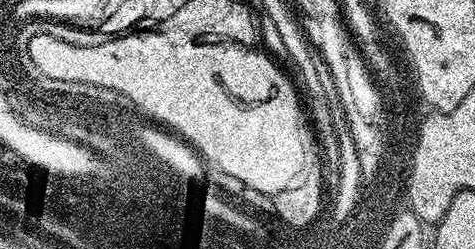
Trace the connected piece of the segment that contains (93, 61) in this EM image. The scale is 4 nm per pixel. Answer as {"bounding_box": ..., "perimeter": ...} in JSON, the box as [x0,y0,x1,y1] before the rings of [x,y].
{"bounding_box":[28,32,319,196],"perimeter":[[[150,32],[137,33],[95,40],[91,47],[69,44],[55,36],[35,35],[29,42],[28,56],[32,67],[45,77],[115,89],[148,119],[162,124],[194,147],[208,163],[211,161],[217,169],[227,170],[229,177],[244,182],[259,194],[273,196],[285,192],[285,188],[293,188],[310,175],[307,173],[319,162],[315,134],[303,119],[294,84],[283,75],[279,67],[282,65],[270,54],[259,58],[259,54],[231,50],[231,46],[171,46],[167,38],[155,38]]]}

